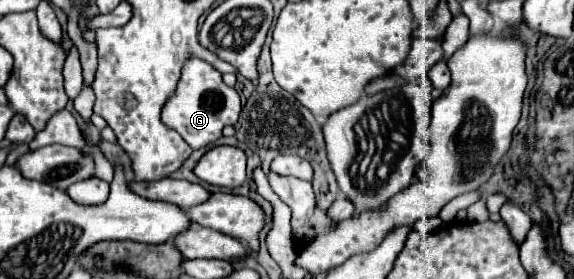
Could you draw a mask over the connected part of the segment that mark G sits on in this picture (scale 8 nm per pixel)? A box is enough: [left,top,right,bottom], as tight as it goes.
[163,59,241,149]

